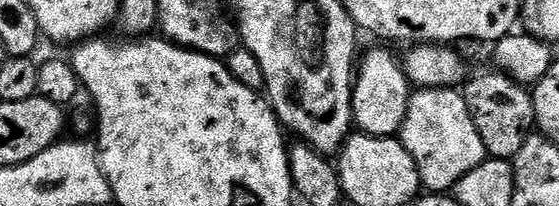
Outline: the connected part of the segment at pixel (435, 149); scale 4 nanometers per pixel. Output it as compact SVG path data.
M452 86L417 89L409 97L402 140L418 168L421 183L430 188L444 188L447 182L448 185L455 183L465 170L486 157L484 141L478 136L464 95Z

